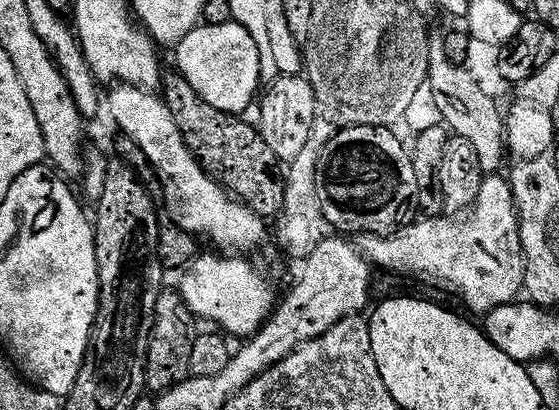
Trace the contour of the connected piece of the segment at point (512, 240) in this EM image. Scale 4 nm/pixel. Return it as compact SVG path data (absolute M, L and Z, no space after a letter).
M499 173L482 176L479 192L476 195L474 192L469 206L463 209L468 211L419 217L416 223L404 222L389 235L364 234L363 254L376 268L388 267L403 275L416 275L452 291L471 311L486 313L516 302L515 294L523 291L523 246L515 197L510 182L501 176Z

